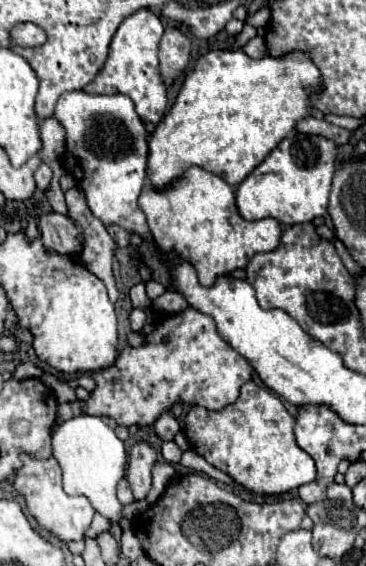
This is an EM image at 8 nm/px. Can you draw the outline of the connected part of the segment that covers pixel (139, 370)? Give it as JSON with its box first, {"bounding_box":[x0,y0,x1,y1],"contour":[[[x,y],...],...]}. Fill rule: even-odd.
{"bounding_box":[57,307,253,427],"contour":[[[193,307],[181,313],[153,313],[155,329],[145,335],[145,345],[123,349],[115,365],[103,373],[93,373],[97,387],[89,393],[87,403],[63,403],[57,413],[59,423],[87,411],[87,415],[113,417],[123,427],[147,427],[177,401],[201,405],[211,411],[219,411],[237,401],[241,385],[253,377],[253,367],[219,337],[215,321]]]}

